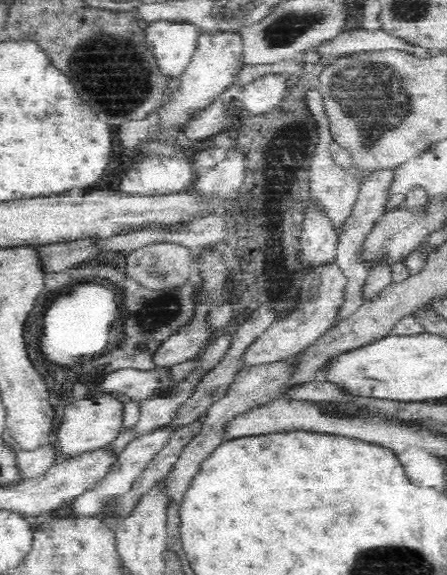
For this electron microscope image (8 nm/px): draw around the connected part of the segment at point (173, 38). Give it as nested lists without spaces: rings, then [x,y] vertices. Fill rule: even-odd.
[[[156,19],[148,22],[145,30],[145,41],[150,51],[156,55],[160,70],[176,77],[186,68],[192,55],[197,51],[198,40],[205,32],[198,25],[190,21]]]

